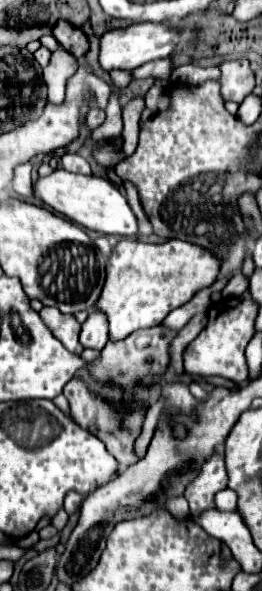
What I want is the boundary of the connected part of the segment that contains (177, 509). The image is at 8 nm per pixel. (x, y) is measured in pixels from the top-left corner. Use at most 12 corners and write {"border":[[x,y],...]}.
{"border":[[183,496],[168,498],[166,508],[178,519],[189,514]]}

